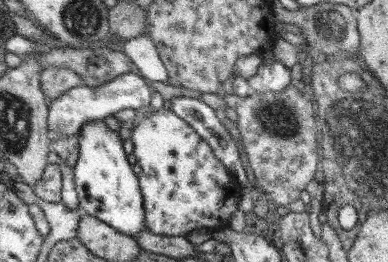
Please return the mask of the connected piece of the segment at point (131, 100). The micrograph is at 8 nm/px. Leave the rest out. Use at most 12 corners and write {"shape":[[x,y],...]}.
{"shape":[[131,72],[49,103],[53,144],[90,120],[150,107],[149,81]]}

